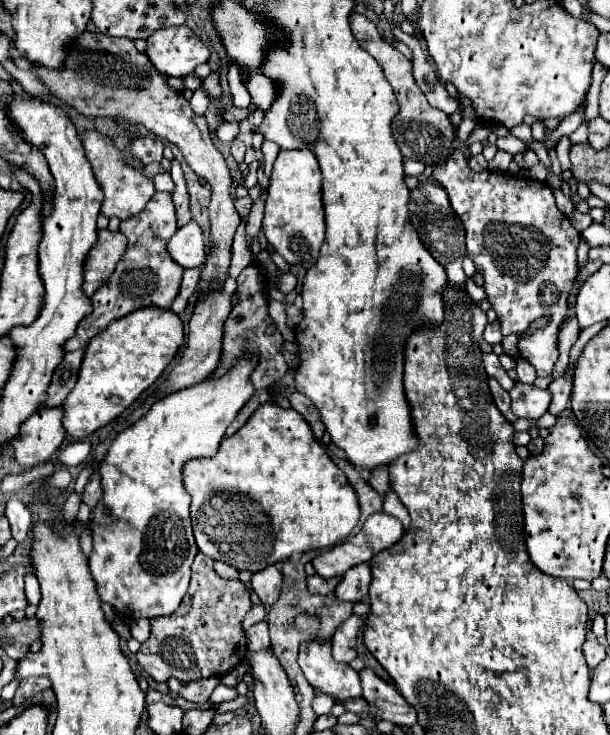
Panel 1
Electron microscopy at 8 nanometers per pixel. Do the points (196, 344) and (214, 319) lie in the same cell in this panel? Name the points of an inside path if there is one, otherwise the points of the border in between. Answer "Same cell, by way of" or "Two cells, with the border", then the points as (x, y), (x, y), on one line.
Same cell, by way of (206, 332)

